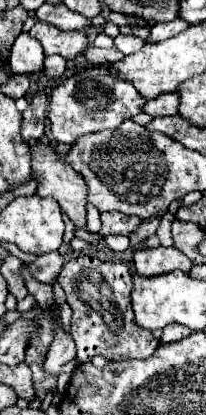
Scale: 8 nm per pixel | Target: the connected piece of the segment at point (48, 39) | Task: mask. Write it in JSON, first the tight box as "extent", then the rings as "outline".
{"extent":[30,21,88,61],"outline":[[[42,21],[30,29],[30,37],[36,37],[42,43],[44,55],[62,55],[66,61],[76,59],[88,47],[84,33],[60,31],[54,29],[54,25],[42,25]]]}

